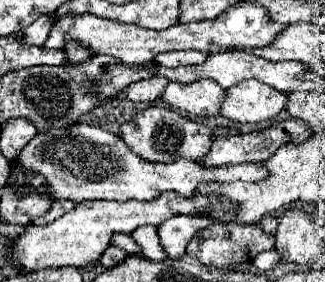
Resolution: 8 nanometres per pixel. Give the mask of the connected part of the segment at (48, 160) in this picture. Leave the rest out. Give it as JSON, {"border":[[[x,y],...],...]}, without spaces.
{"border":[[[74,124],[62,132],[40,132],[26,146],[26,152],[16,160],[24,168],[46,176],[52,196],[56,200],[156,200],[162,192],[176,192],[184,198],[192,198],[200,184],[208,182],[258,182],[266,180],[268,170],[262,164],[228,164],[218,168],[208,168],[200,162],[178,158],[172,162],[148,162],[134,152],[126,142],[98,126]]]}

